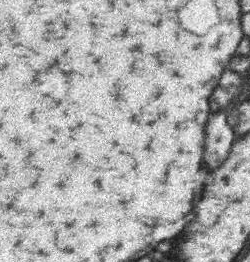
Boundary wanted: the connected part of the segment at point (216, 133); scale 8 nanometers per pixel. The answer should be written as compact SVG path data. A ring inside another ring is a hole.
M212 115L206 127L206 147L204 147L204 163L208 169L216 169L220 161L224 161L234 143L232 127L226 123L226 115Z

